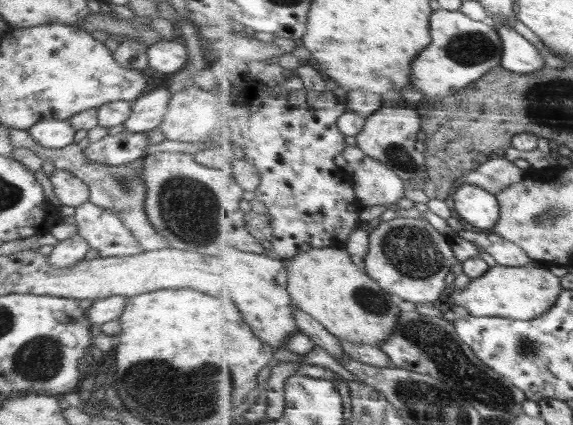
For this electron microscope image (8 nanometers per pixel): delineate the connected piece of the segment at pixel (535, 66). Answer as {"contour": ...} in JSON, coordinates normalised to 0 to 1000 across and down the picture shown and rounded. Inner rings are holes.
{"contour":[[[866,54],[880,94],[880,136],[876,155],[899,172],[921,174],[949,165],[955,158],[944,118],[937,115],[920,87],[892,61]]]}

